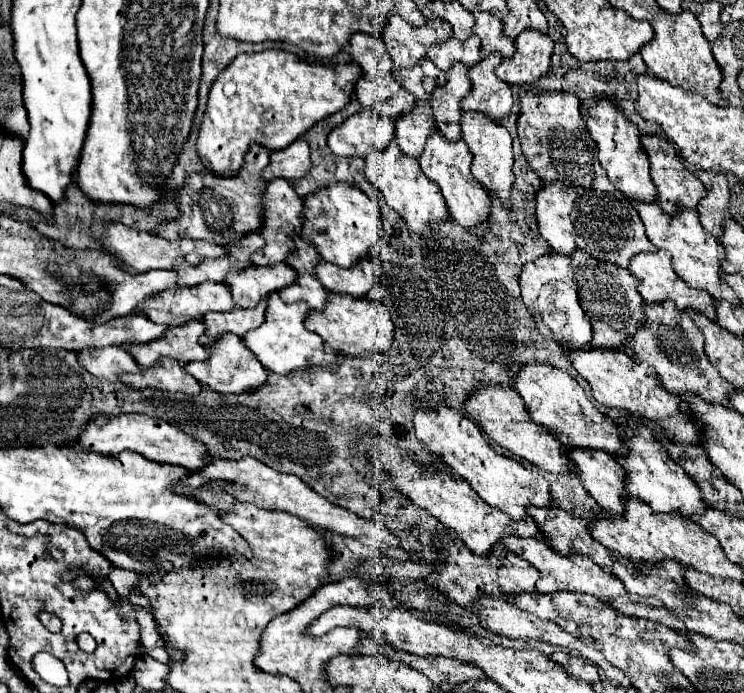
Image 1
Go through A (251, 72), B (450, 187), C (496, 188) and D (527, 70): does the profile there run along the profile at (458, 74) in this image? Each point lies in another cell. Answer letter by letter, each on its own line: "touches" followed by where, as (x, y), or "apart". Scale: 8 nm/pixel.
A: apart
B: touches (446, 139)
C: touches (461, 126)
D: apart

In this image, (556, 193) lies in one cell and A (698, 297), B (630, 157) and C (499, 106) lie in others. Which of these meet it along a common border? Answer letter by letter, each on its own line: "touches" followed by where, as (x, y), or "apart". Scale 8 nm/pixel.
A: touches (639, 253)
B: touches (617, 189)
C: apart

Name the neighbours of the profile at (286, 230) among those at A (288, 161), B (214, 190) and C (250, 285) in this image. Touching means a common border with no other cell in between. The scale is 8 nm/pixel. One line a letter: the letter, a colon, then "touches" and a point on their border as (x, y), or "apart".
A: touches (282, 178)
B: touches (262, 208)
C: touches (270, 265)

